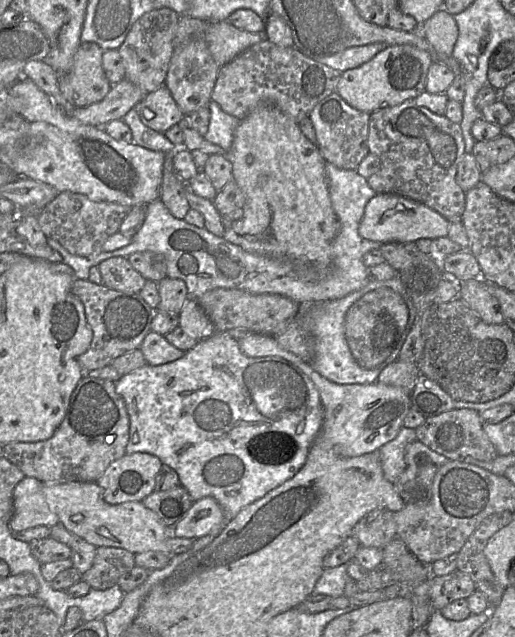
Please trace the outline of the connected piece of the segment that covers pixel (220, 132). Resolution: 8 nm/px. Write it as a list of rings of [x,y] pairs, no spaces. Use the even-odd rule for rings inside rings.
[[[210,101],[207,107],[210,111],[210,119],[204,138],[227,151],[232,145],[240,120],[223,111],[214,101]]]

